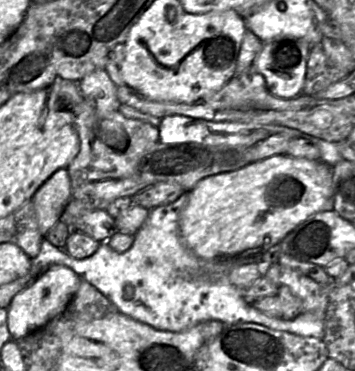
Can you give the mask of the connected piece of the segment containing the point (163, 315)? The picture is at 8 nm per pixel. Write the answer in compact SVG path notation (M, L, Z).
M185 192L176 200L149 210L145 222L134 235L131 247L124 252L114 251L105 241L92 255L76 259L64 249L43 240L38 254L31 259L32 280L52 265L66 266L107 297L117 311L163 331L182 332L200 322L218 320L227 326L257 323L274 330L322 340L325 316L302 312L292 320L269 317L245 302L244 289L226 281L197 276L206 262L186 248L179 231L179 216L187 199L188 193Z

